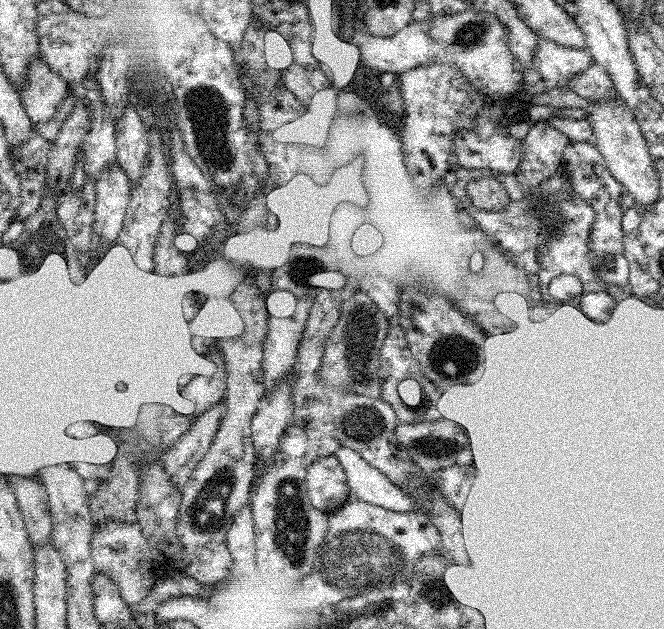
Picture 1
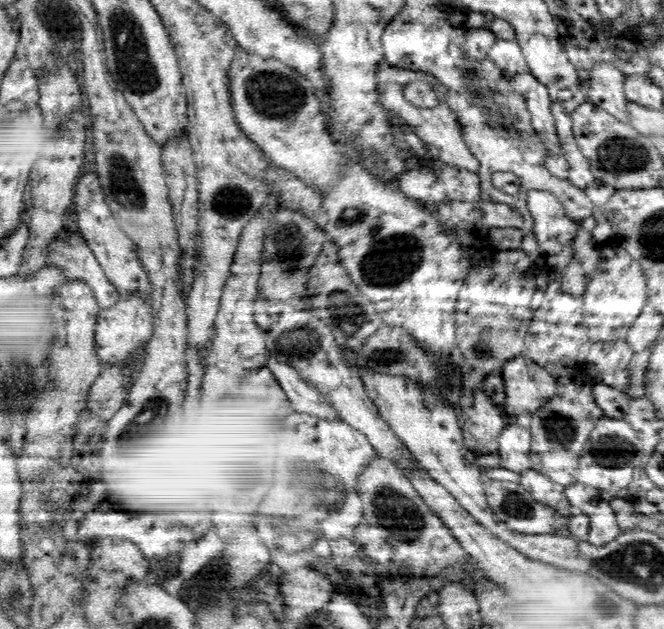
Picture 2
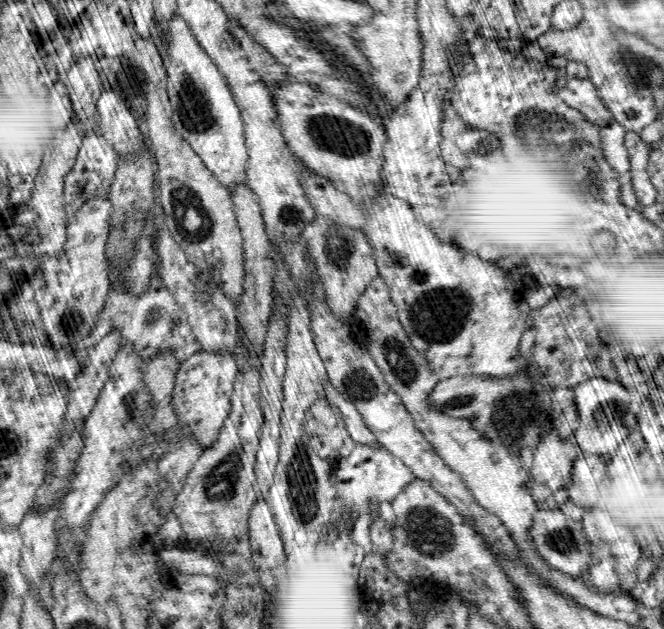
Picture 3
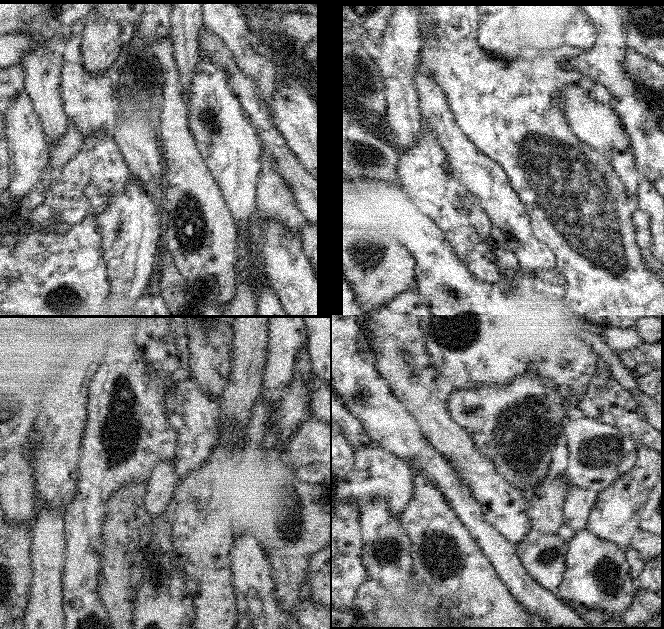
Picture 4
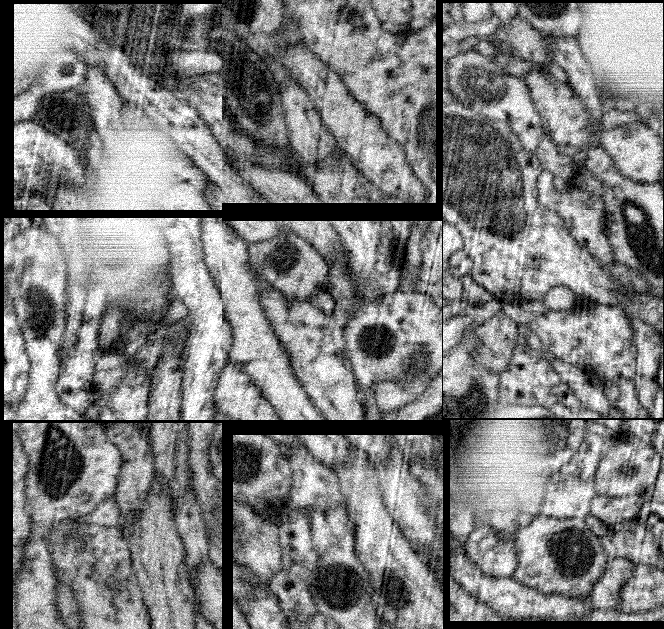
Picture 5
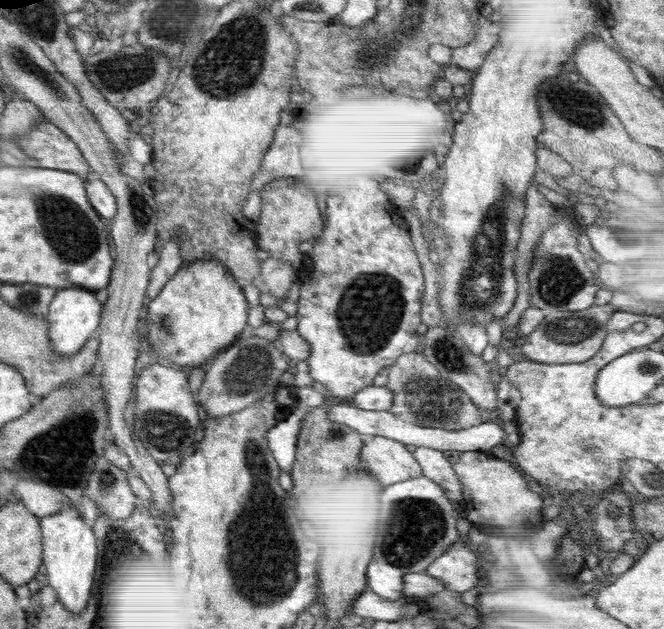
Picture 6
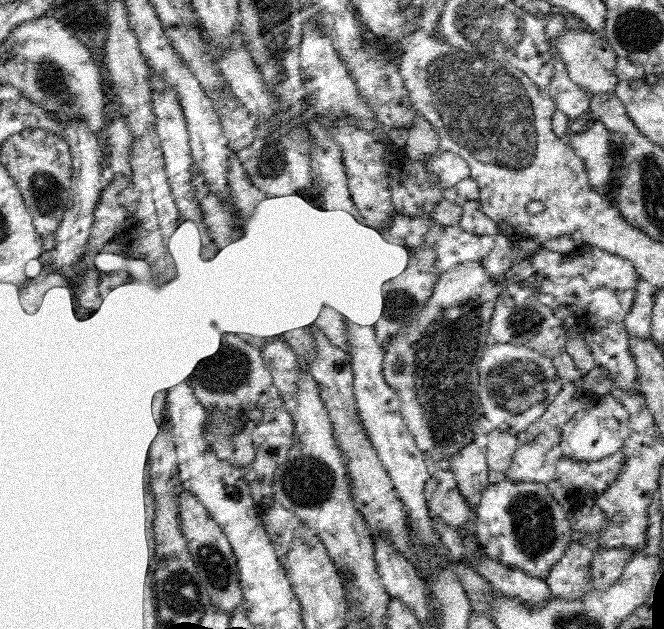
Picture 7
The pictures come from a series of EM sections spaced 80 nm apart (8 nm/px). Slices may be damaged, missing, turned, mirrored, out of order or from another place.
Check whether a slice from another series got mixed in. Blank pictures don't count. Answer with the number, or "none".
6

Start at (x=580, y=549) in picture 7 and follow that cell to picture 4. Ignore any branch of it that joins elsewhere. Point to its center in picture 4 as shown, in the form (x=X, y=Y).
(x=645, y=605)

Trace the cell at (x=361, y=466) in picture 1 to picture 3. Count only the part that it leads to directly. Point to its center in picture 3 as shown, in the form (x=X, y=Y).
(x=360, y=433)

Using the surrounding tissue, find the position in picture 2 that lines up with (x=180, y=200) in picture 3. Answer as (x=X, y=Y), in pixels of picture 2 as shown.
(x=114, y=162)

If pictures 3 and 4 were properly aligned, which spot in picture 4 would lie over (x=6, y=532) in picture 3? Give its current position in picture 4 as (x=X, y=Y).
(x=15, y=516)

